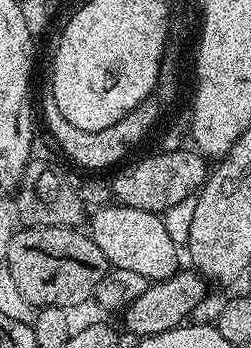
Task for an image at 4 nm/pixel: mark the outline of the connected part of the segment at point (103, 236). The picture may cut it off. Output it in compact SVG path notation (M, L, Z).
M112 202L96 209L88 217L87 235L103 250L103 258L113 268L143 274L151 282L166 280L179 271L177 252L179 246L167 234L164 219L156 212L135 210L131 206Z

